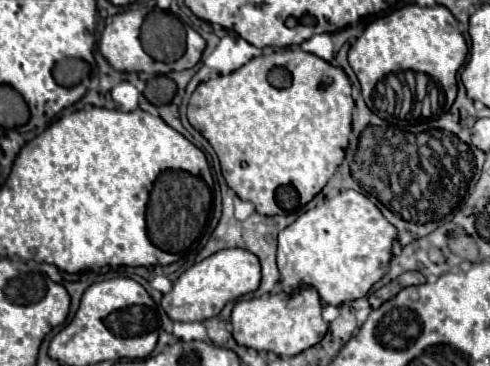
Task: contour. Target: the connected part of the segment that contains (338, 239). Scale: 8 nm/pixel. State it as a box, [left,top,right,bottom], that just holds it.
[276,190,397,306]

